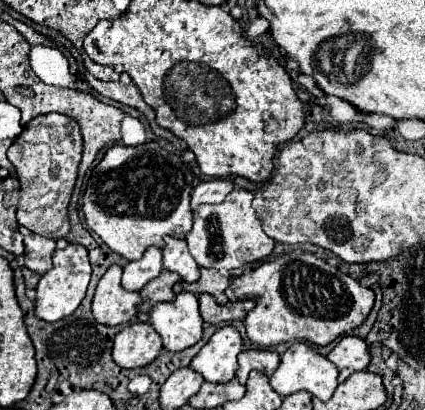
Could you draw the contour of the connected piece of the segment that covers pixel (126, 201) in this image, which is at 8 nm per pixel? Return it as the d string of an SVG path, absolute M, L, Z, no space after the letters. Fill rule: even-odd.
M156 141L138 147L112 145L90 173L82 211L86 225L108 245L108 249L132 261L140 259L150 245L162 247L166 235L186 237L192 227L190 195L192 173L188 165L162 149Z

